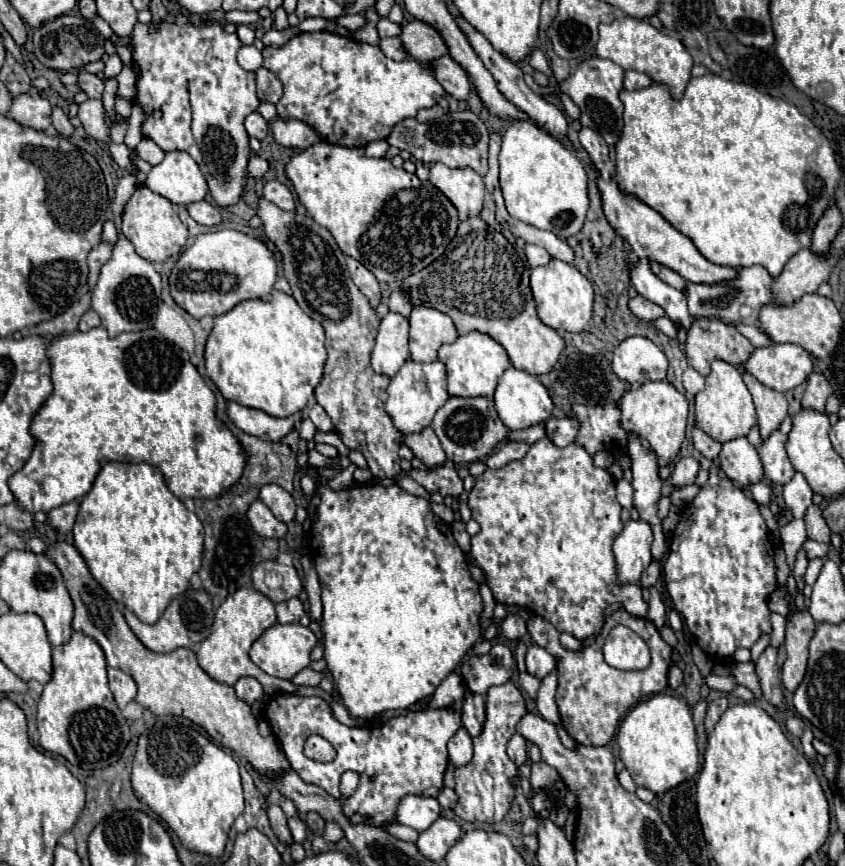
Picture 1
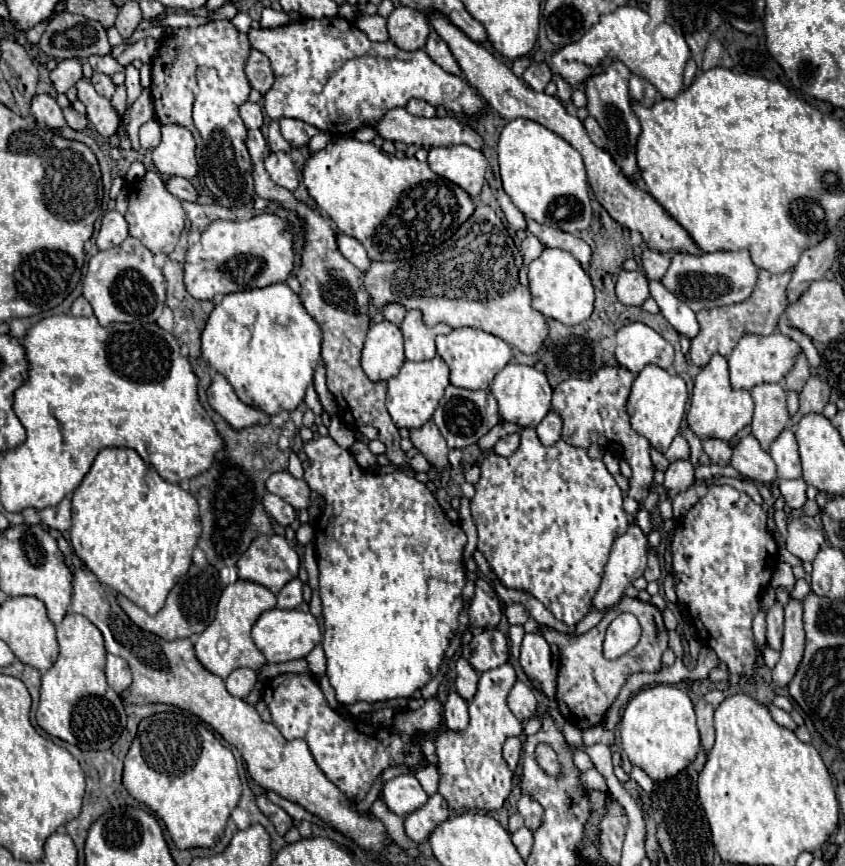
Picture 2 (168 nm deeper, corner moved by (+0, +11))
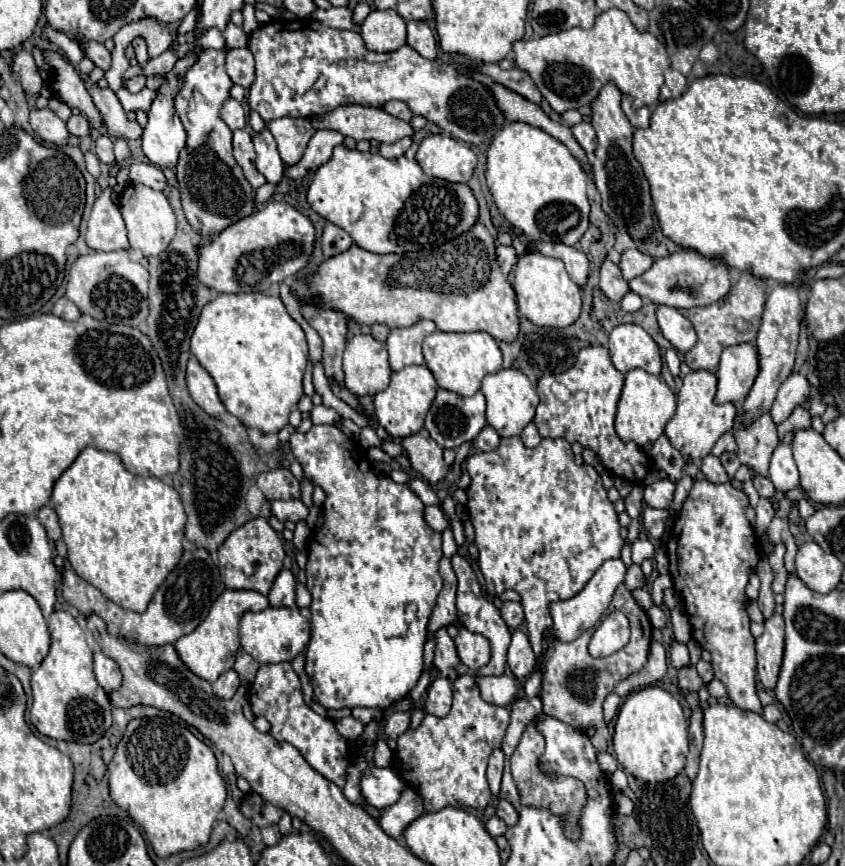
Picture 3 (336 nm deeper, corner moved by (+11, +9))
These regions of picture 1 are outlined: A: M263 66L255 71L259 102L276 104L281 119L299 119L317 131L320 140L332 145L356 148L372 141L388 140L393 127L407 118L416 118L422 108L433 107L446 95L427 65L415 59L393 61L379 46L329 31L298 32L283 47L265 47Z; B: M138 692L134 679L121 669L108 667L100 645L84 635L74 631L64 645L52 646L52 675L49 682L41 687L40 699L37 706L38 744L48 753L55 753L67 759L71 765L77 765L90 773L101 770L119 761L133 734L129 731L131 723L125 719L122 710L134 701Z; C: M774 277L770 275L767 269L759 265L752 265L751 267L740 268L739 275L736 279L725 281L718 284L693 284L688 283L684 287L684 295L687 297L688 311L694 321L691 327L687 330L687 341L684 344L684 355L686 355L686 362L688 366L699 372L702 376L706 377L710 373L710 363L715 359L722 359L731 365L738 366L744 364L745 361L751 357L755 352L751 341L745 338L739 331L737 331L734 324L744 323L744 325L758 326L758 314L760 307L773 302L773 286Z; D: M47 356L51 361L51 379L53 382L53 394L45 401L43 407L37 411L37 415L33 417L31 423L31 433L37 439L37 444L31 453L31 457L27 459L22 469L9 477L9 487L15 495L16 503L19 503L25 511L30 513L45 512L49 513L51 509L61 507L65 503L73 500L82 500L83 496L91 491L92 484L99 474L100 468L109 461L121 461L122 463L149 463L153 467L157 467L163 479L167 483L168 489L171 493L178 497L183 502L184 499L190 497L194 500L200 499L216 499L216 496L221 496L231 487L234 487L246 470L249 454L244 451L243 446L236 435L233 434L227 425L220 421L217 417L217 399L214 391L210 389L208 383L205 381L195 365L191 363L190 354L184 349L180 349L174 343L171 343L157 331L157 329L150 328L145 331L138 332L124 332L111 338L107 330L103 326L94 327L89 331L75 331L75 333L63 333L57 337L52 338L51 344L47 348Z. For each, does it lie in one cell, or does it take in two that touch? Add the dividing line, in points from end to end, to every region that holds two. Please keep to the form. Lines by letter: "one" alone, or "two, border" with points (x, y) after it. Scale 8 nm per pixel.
A: two, border (262, 66), (265, 66), (282, 85), (282, 95), (276, 104)
B: two, border (107, 666), (107, 683), (115, 704), (121, 710)
C: two, border (694, 318), (702, 316), (713, 317), (732, 325)
D: one

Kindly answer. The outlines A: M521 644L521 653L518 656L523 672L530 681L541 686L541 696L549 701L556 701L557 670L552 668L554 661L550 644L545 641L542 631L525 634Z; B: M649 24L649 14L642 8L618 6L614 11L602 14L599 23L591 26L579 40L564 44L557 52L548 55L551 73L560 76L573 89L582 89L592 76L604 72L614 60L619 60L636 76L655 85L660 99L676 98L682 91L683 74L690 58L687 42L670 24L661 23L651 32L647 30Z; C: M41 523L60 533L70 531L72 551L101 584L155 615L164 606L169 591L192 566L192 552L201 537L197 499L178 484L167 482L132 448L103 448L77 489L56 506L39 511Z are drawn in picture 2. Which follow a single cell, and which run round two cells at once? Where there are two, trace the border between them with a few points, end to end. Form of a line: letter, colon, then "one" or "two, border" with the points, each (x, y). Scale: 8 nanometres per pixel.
A: one
B: one
C: two, border (70, 497), (71, 514), (70, 530)

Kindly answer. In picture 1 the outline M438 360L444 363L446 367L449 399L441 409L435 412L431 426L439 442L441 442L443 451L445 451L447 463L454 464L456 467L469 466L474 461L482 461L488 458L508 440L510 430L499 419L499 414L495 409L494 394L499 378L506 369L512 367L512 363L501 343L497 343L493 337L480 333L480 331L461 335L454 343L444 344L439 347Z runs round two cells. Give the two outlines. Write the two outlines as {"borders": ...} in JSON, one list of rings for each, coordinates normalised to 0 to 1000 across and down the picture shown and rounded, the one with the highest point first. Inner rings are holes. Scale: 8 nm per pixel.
{"borders":[[[[568,382],[546,387],[537,396],[520,401],[518,416],[525,419],[529,434],[529,453],[538,458],[585,460],[591,436],[606,424],[600,405],[583,389]]],[[[531,457],[527,468],[515,476],[510,487],[529,535],[537,538],[555,538],[561,532],[570,532],[581,527],[601,508],[602,494],[593,487],[586,472],[585,460],[579,458],[538,458]]]]}

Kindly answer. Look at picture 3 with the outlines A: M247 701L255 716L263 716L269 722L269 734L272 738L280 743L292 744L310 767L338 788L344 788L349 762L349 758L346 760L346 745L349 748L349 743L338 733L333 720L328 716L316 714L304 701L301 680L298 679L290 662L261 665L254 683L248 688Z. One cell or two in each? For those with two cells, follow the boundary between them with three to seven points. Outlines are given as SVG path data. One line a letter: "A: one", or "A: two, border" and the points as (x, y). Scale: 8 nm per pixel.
A: one

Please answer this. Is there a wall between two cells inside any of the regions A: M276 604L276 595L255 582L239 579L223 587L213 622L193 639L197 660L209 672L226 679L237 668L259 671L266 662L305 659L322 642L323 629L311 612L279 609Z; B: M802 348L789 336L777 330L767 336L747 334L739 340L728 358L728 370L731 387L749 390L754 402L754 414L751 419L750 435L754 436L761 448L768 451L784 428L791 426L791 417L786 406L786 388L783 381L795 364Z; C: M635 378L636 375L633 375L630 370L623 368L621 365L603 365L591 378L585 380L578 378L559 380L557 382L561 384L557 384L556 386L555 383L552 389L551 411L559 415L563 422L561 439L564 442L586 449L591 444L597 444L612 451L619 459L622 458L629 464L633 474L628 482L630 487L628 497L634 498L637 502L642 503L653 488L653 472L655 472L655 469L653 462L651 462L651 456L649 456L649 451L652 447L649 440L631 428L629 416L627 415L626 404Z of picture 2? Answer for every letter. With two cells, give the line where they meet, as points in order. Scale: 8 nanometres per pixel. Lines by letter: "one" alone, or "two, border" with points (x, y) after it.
A: two, border (275, 607), (265, 610), (254, 621), (249, 632), (254, 645), (266, 661)
B: two, border (782, 384), (779, 382), (765, 382), (757, 384), (749, 390)
C: one

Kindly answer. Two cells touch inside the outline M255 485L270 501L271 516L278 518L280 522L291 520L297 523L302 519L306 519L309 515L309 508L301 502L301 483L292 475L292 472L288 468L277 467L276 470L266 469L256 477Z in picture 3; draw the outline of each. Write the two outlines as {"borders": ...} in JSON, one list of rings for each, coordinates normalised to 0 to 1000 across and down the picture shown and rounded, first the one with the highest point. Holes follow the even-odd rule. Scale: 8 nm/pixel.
{"borders":[[[[341,540],[315,542],[303,551],[302,560],[318,579],[356,576],[356,558]]],[[[321,577],[320,579],[321,596],[324,596],[331,600],[331,603],[338,603],[344,600],[351,604],[357,599],[362,599],[366,595],[366,587],[362,585],[354,577]]]]}

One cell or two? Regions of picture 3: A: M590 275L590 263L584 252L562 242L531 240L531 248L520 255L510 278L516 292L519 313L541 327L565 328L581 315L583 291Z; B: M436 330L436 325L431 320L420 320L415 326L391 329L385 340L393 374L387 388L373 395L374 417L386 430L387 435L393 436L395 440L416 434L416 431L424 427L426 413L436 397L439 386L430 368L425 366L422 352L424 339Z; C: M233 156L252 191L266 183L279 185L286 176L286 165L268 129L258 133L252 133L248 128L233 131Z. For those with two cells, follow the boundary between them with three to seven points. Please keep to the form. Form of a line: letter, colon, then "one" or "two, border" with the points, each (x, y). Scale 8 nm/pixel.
A: two, border (531, 248), (545, 255), (557, 257), (564, 264), (569, 276), (581, 288)
B: two, border (424, 365), (406, 365), (393, 372)
C: two, border (252, 133), (252, 144), (256, 154), (254, 160), (255, 168), (267, 182)

